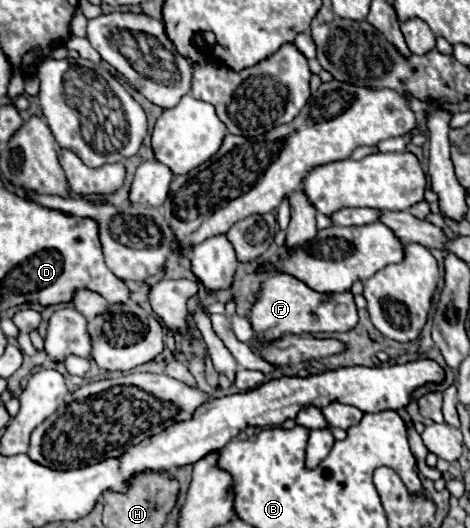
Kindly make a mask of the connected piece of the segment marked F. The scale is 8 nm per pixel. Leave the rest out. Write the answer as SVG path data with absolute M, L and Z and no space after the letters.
M276 271L272 277L268 277L262 283L260 295L252 307L252 327L258 333L258 339L262 341L274 341L286 333L302 335L302 333L344 333L354 329L358 323L358 313L354 305L354 295L350 291L336 293L336 295L324 295L318 291L312 291L306 283L300 283L300 279L292 279L292 275L284 271Z

